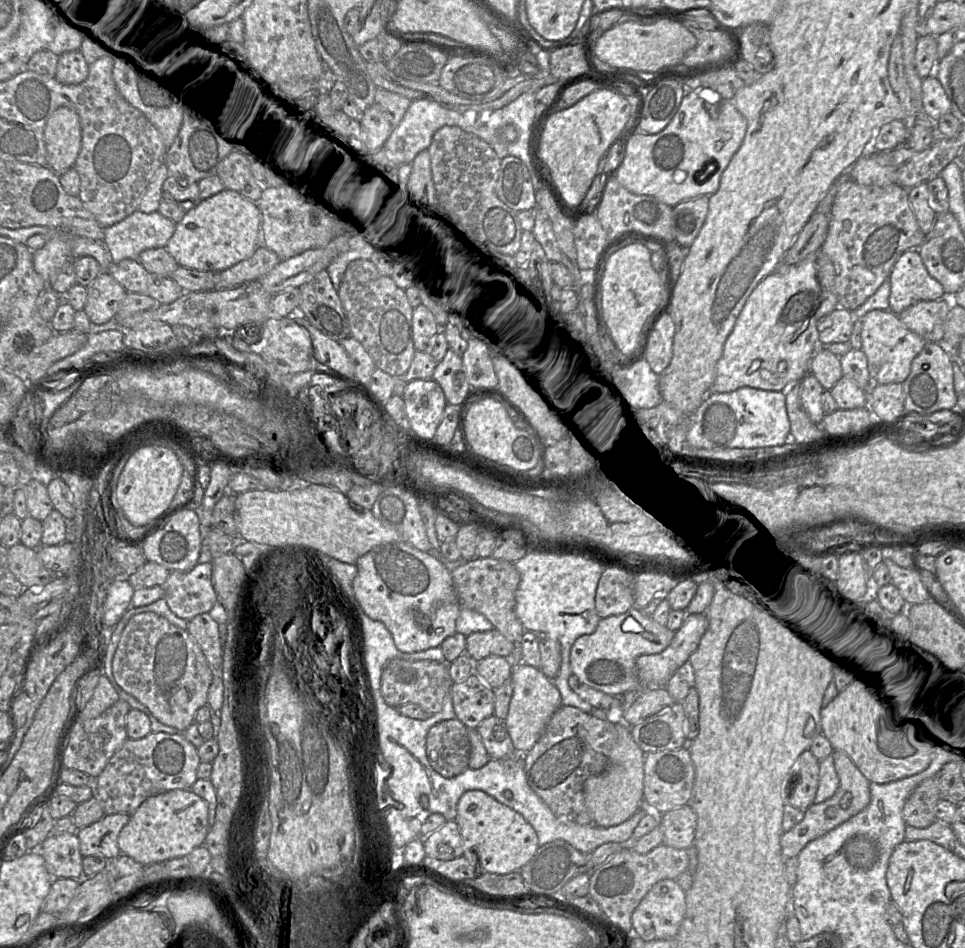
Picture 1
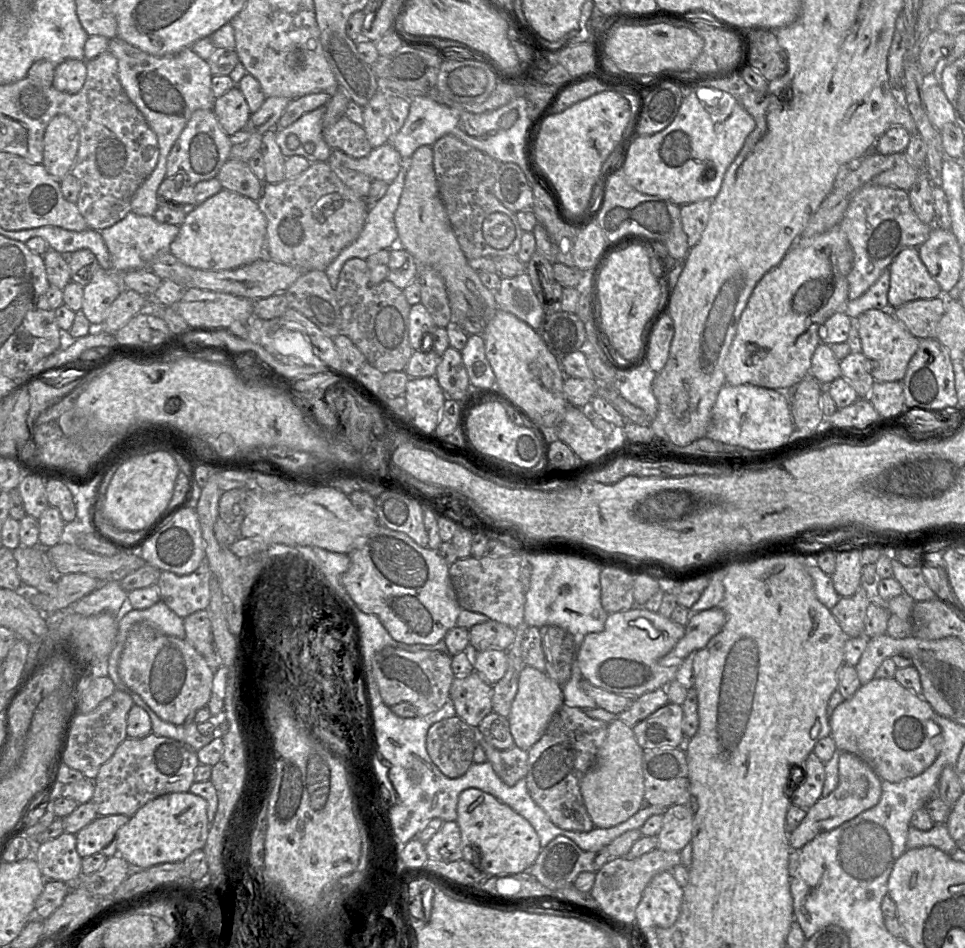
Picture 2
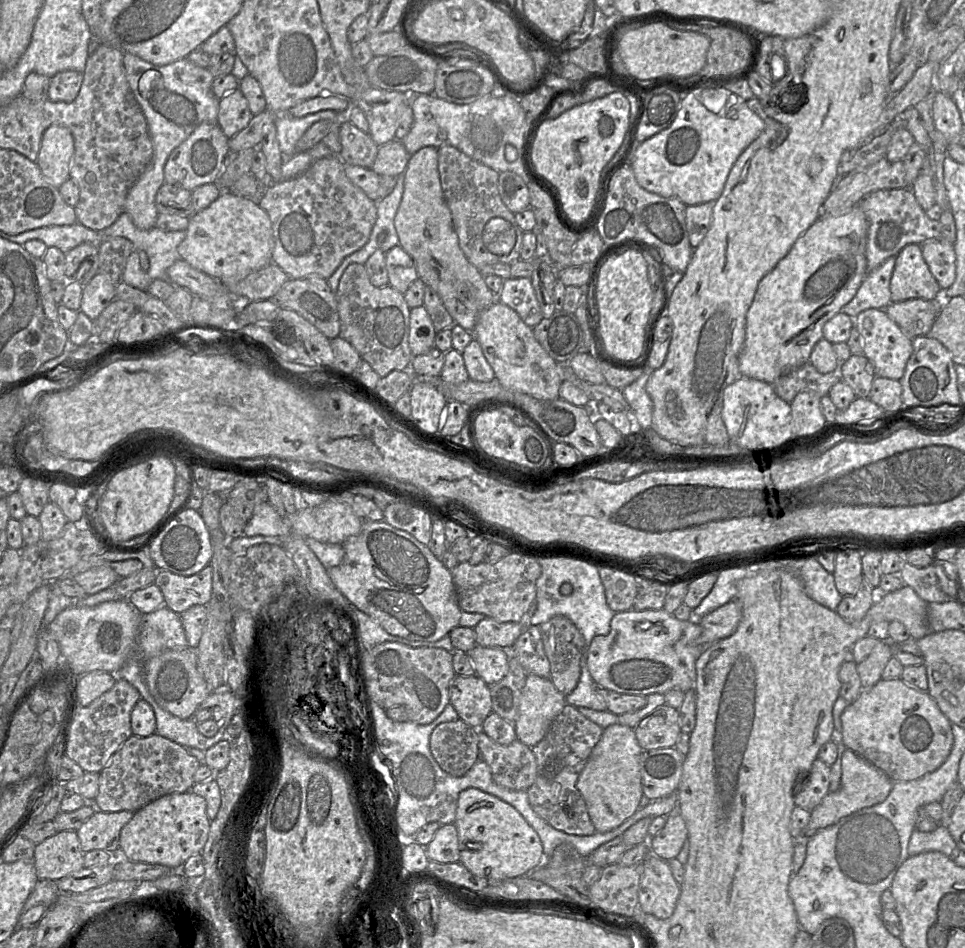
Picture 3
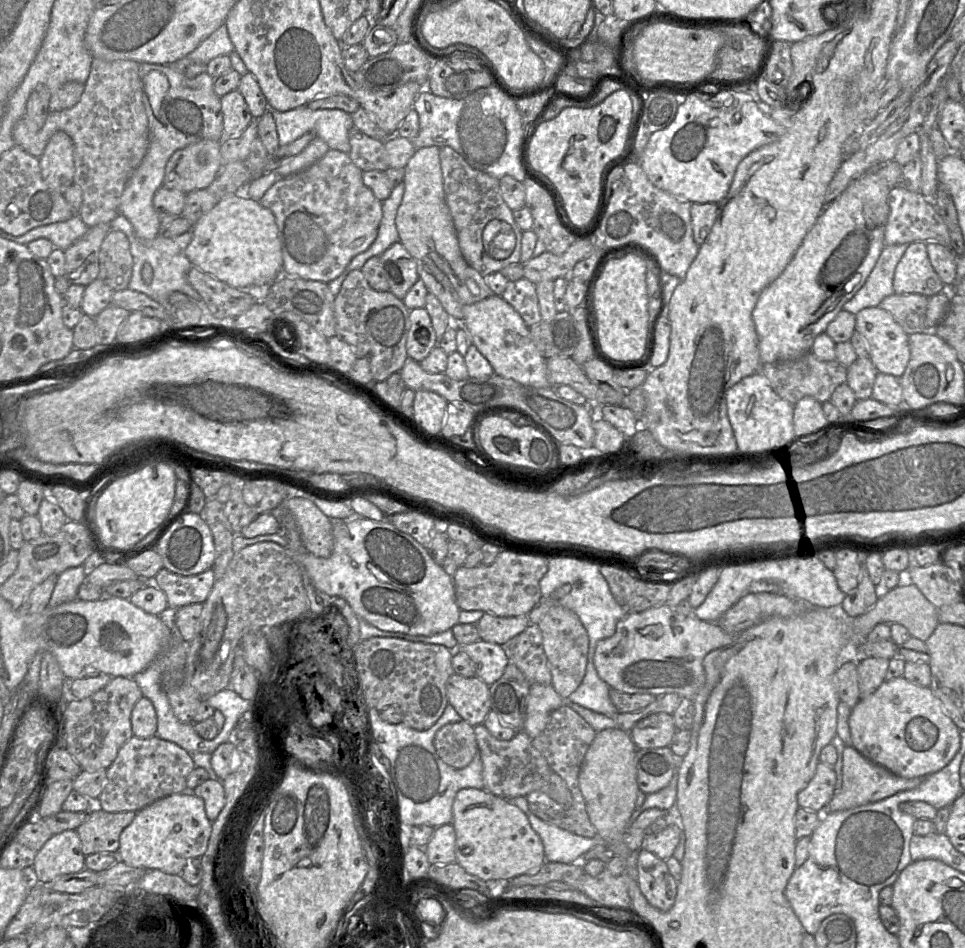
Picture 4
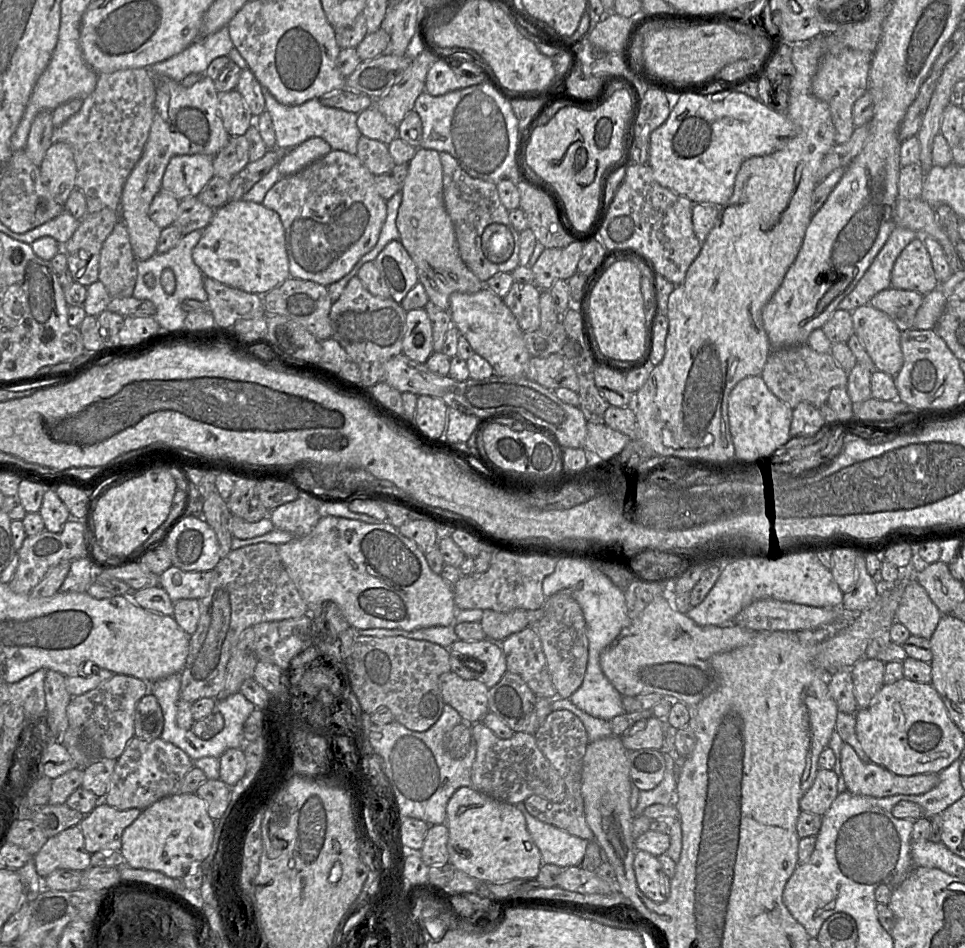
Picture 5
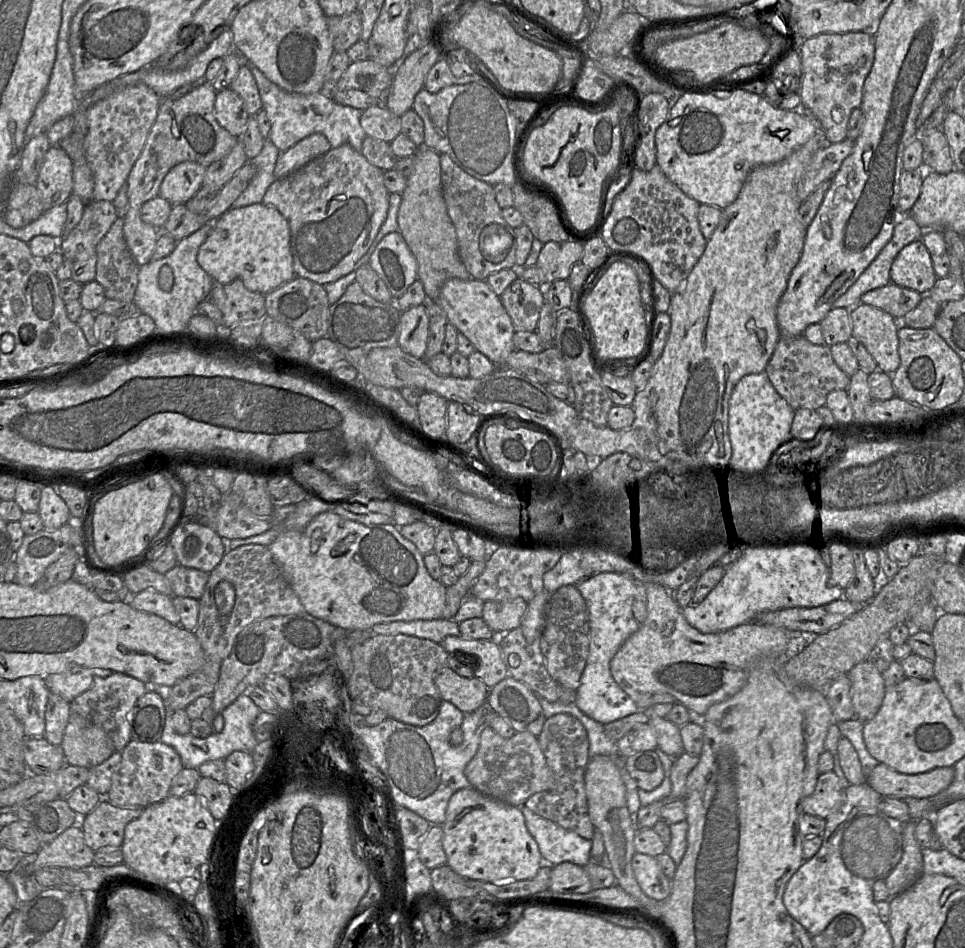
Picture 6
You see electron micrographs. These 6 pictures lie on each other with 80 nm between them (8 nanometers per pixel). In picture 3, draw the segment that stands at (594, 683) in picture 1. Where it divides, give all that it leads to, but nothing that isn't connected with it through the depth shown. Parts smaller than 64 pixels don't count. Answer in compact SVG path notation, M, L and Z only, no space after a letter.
M663 608L615 612L609 633L593 638L587 666L599 687L617 693L648 696L670 689L686 691L694 688L696 660L707 648L695 644L701 633L698 619L679 620Z

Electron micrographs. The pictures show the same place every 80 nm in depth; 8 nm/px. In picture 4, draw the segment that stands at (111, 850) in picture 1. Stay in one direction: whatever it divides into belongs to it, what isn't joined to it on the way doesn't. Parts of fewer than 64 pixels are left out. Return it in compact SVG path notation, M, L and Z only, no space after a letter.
M93 803L87 819L76 829L81 841L82 853L85 856L99 852L117 854L120 847L120 834L133 821L136 813L136 811L107 812Z

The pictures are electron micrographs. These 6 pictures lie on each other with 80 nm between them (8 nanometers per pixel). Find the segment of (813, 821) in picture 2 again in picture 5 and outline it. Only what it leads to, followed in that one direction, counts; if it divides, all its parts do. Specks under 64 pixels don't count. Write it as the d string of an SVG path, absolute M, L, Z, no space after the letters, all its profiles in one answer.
M843 743L841 747L840 759L846 790L852 794L874 798L894 795L919 795L930 791L938 784L938 774L936 773L900 776L875 763L863 762L852 746L847 743Z

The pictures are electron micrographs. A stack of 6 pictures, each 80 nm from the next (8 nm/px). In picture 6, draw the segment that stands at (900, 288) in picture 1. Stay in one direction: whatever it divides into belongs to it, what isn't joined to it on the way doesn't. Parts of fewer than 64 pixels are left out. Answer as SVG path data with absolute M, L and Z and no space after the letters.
M921 239L901 249L890 270L891 282L922 295L928 294L937 278L931 255Z

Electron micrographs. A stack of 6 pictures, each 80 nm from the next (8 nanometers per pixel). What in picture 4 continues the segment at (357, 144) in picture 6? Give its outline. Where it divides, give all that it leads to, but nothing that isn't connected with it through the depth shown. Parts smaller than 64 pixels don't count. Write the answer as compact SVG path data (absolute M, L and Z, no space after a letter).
M305 106L281 112L272 110L280 146L288 145L311 132L330 149L349 154L349 131L353 125L351 114L341 109L316 109Z

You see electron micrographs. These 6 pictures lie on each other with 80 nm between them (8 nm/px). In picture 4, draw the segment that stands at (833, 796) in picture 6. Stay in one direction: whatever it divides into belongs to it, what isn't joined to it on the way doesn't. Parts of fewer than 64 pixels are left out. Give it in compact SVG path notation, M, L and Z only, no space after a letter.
M819 761L808 786L797 795L801 808L823 813L835 794L836 773L833 767Z

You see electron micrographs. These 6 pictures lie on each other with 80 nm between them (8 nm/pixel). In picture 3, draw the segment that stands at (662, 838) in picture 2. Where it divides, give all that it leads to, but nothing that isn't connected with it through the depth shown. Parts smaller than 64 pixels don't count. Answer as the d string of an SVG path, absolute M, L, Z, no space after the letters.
M674 811L666 816L664 828L654 837L649 838L647 844L656 856L670 861L677 858L687 839L686 823L681 814Z

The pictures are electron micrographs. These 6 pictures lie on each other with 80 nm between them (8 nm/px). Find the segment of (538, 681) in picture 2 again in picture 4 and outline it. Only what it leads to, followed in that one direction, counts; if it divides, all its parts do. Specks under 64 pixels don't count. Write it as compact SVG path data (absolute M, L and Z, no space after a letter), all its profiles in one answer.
M531 684L522 730L531 738L545 729L553 711L564 705L564 699L551 685Z

